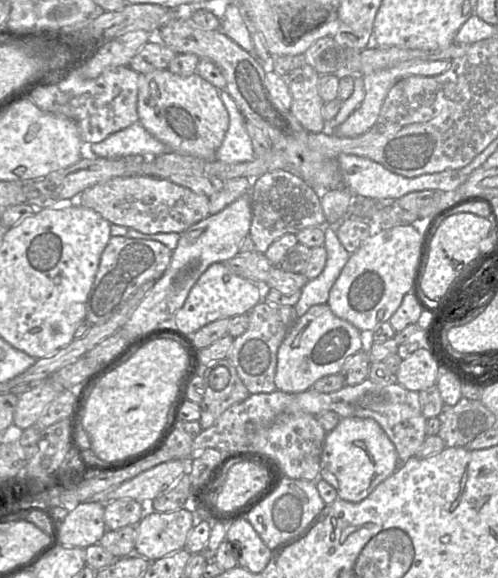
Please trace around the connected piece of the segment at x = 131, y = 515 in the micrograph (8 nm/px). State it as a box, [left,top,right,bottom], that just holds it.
[104,498,144,530]

